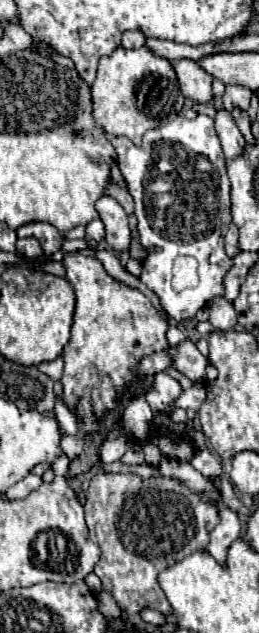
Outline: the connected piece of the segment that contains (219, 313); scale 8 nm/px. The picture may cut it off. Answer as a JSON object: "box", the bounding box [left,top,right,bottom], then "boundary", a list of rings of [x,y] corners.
{"box":[206,296,238,330],"boundary":[[[218,296],[218,298],[212,298],[208,304],[206,304],[206,310],[210,314],[208,322],[216,328],[216,330],[232,330],[238,322],[238,316],[234,312],[234,306],[230,302],[226,302],[226,298]]]}

